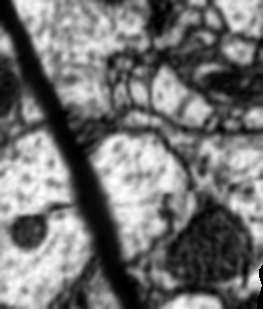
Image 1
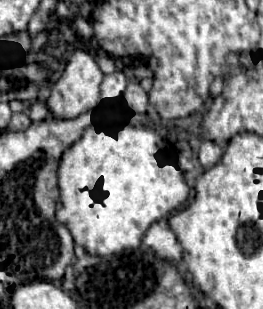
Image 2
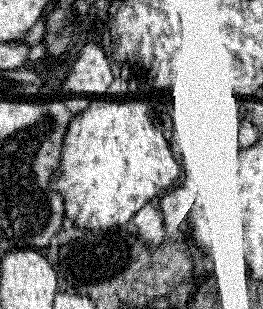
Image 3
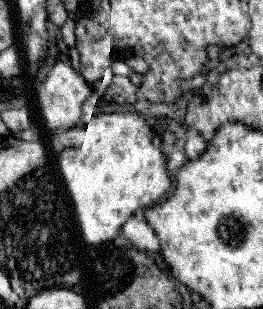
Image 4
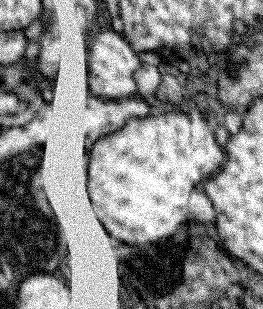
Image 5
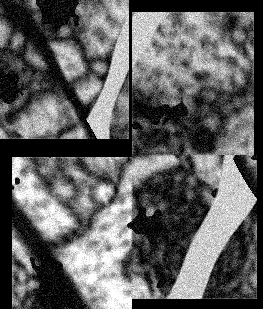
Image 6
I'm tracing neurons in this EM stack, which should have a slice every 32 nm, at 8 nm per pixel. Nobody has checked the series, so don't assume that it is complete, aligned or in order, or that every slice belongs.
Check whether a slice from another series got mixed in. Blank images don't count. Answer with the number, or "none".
none

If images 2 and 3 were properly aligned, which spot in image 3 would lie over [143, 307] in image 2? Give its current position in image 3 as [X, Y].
[109, 287]

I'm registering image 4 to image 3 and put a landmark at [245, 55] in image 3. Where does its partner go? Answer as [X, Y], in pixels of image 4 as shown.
[189, 31]

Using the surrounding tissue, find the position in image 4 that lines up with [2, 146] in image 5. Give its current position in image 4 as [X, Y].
[21, 159]

